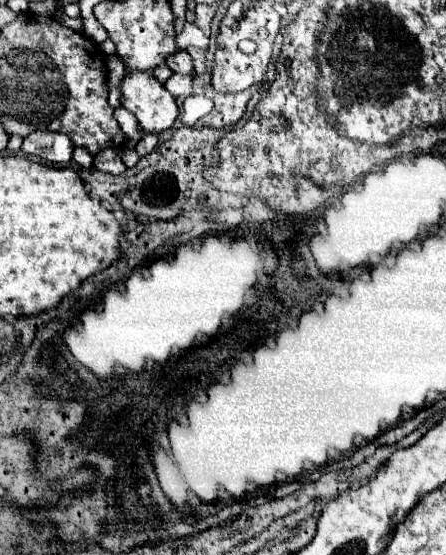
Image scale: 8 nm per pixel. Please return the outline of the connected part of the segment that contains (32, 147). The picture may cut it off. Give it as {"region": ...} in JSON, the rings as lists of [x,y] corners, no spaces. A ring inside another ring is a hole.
{"region":[[[31,133],[23,139],[21,151],[35,159],[65,163],[65,161],[71,161],[73,143],[63,133]]]}

